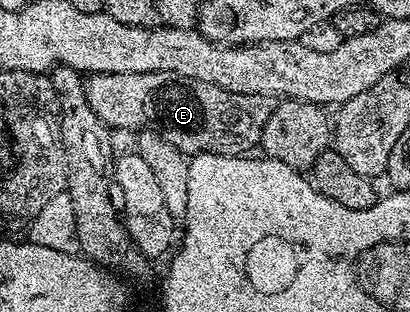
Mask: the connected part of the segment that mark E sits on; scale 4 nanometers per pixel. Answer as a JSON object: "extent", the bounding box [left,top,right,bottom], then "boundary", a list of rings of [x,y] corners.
{"extent":[86,72,274,158],"boundary":[[[98,72],[87,77],[86,91],[90,110],[94,110],[94,114],[98,114],[98,118],[102,123],[107,124],[109,129],[136,128],[135,130],[144,130],[150,126],[151,131],[165,136],[179,152],[184,153],[189,158],[199,156],[202,152],[222,154],[223,156],[242,156],[251,153],[253,151],[251,148],[254,146],[257,147],[260,144],[264,127],[274,107],[274,100],[271,96],[263,96],[262,94],[234,94],[230,90],[222,90],[222,86],[210,86],[210,82],[198,82],[198,78],[176,76],[173,72],[151,72],[150,74],[110,74],[109,72]]]}

